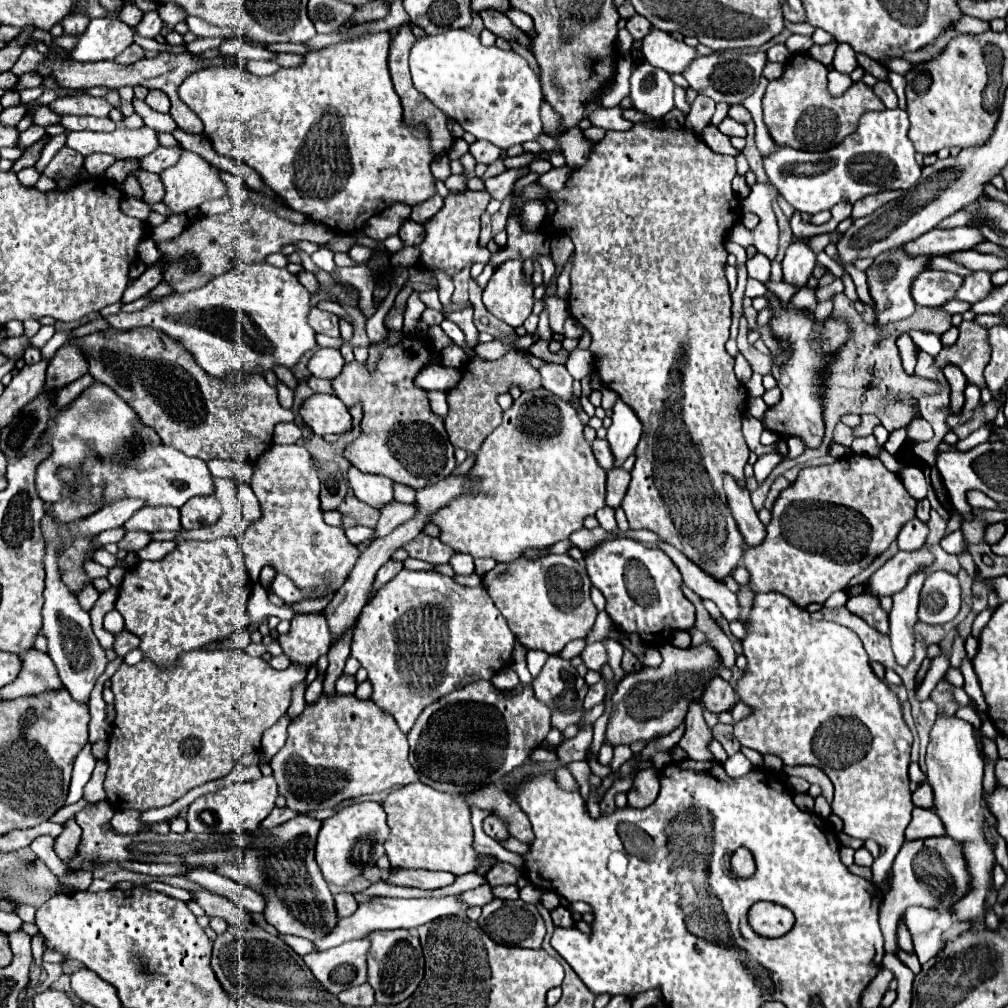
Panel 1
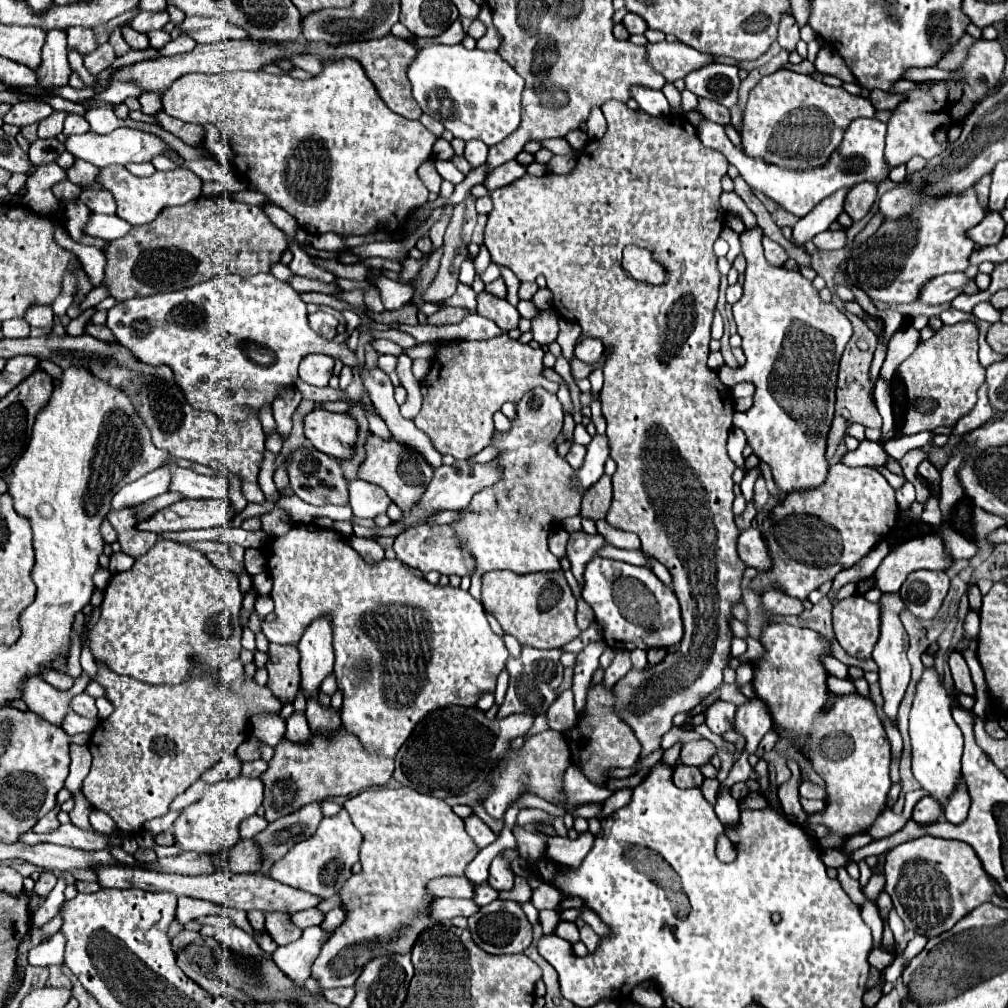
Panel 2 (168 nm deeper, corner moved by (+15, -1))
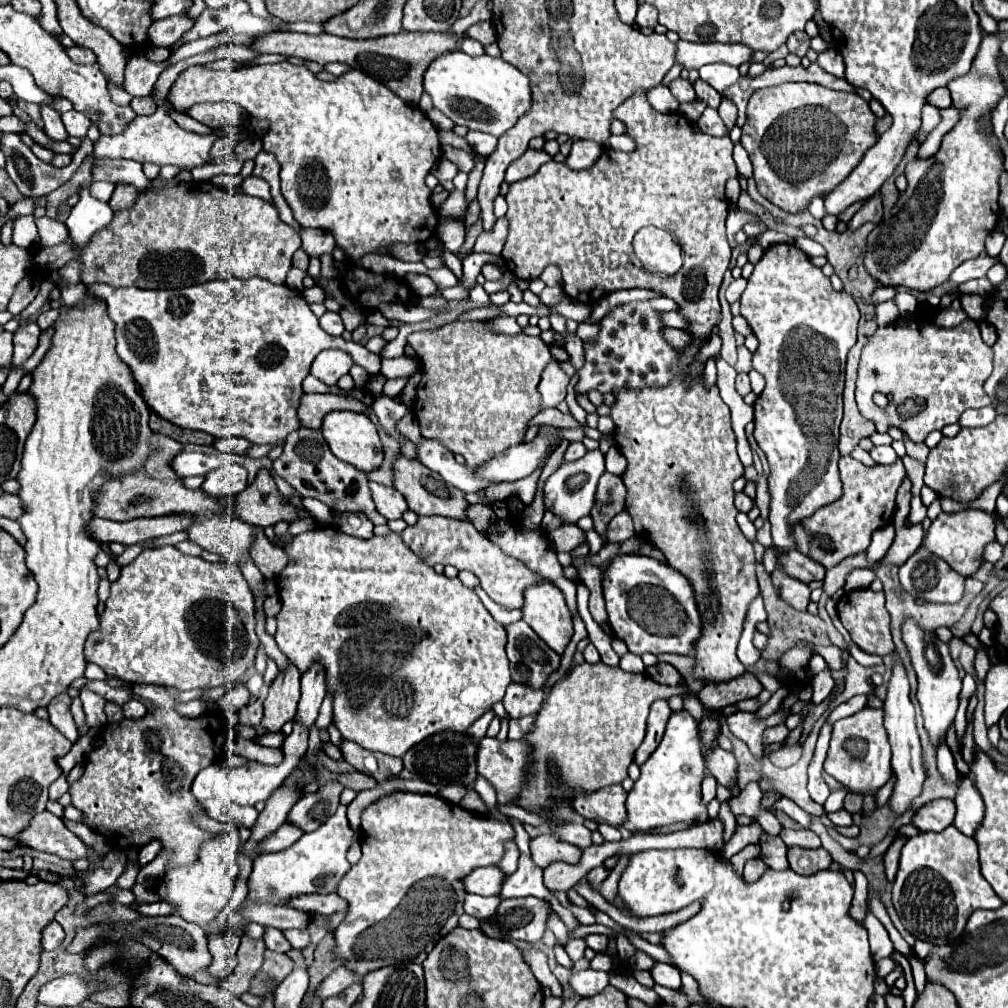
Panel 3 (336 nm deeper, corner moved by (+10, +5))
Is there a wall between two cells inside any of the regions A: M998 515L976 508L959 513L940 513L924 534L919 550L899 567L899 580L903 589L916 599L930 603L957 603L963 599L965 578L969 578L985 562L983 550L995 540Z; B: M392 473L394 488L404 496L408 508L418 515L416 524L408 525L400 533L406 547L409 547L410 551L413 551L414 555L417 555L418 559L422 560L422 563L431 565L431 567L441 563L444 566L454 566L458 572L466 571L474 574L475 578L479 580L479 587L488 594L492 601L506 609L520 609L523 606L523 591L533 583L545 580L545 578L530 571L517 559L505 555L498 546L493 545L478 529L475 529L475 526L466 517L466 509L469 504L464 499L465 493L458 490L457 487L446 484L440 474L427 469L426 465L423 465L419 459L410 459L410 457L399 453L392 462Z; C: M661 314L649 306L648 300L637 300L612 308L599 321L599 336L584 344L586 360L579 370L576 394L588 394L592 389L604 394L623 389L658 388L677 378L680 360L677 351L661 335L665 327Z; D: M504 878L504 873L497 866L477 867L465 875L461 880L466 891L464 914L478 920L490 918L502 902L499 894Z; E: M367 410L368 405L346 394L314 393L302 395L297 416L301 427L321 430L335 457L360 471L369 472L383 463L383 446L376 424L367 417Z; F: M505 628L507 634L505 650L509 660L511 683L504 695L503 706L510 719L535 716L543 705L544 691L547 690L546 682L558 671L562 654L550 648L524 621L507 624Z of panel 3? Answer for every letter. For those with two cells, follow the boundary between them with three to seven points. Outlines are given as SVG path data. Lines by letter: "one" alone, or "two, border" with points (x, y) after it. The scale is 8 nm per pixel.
A: two, border (919, 549), (926, 549), (942, 558), (964, 578)
B: two, border (418, 516), (442, 514), (447, 517), (466, 520)
C: one
D: two, border (466, 893), (482, 895), (498, 896)
E: two, border (366, 414), (349, 409), (330, 410), (321, 419), (321, 429)
F: two, border (511, 682), (521, 683), (543, 691)

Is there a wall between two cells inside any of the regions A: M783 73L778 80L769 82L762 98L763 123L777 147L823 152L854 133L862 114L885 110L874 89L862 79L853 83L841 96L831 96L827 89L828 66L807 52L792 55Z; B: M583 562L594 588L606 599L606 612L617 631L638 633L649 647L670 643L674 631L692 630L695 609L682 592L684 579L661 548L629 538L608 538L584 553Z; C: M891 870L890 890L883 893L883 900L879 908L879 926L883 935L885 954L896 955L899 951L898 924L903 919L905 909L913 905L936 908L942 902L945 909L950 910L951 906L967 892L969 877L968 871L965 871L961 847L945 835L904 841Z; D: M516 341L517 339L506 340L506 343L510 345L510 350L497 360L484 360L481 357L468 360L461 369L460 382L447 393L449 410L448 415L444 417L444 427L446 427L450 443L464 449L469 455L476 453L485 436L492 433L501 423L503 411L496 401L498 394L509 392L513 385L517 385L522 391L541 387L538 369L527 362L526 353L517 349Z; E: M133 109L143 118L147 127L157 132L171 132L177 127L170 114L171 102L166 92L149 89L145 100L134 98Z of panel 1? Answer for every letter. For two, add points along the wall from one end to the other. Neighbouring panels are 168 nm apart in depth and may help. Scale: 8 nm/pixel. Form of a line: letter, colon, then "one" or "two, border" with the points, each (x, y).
A: one
B: one
C: one
D: one
E: two, border (143, 101), (157, 111), (169, 113)

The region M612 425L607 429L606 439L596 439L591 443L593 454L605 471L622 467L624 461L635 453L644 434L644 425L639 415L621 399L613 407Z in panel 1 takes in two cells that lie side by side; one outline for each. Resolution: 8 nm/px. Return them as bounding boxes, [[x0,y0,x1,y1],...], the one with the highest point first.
[[606,399,644,467],[591,437,615,471]]

